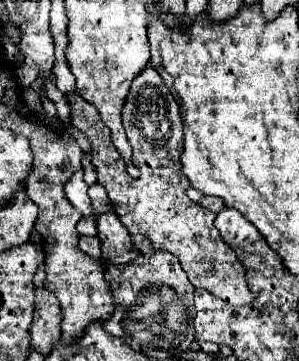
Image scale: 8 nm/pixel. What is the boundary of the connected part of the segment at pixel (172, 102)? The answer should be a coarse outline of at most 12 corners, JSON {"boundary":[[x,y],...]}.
{"boundary":[[149,64],[123,126],[131,178],[99,112],[65,94],[97,182],[143,254],[195,288],[251,304],[245,270],[187,198],[179,104]]}

